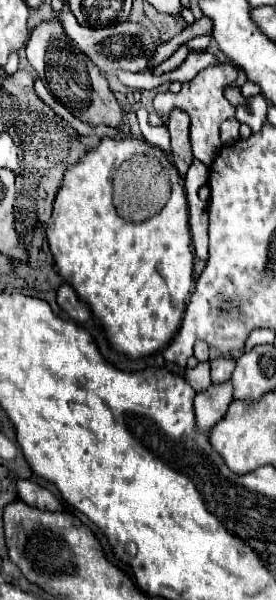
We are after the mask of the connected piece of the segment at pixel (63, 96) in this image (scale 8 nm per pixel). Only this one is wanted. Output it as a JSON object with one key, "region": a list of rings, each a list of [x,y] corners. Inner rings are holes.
{"region":[[[51,19],[47,23],[41,23],[33,29],[31,39],[25,47],[29,63],[37,69],[39,79],[45,83],[49,93],[67,107],[79,121],[87,123],[89,127],[119,127],[123,121],[121,107],[115,99],[115,95],[109,89],[107,79],[101,75],[101,71],[85,57],[85,53],[79,53],[79,49],[67,41],[67,35],[63,33],[59,19]]]}

